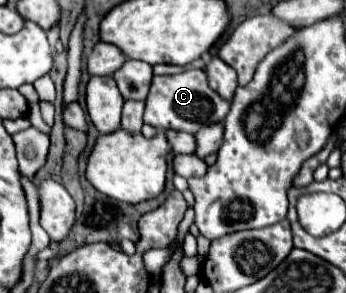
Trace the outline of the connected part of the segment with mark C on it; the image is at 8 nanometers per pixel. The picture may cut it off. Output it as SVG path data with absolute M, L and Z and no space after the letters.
M192 69L192 71L178 73L178 75L162 75L162 77L152 79L150 93L146 97L144 123L156 129L174 129L174 131L196 133L202 125L224 121L228 111L230 111L230 103L222 99L216 91L210 89L204 69Z

